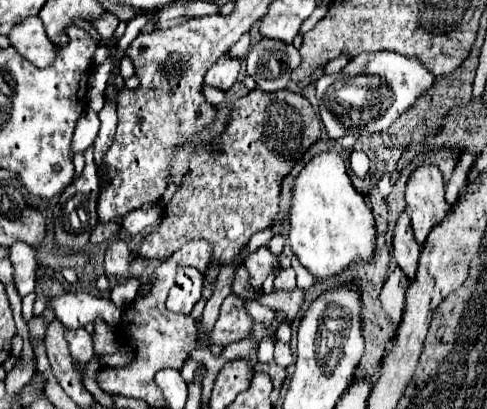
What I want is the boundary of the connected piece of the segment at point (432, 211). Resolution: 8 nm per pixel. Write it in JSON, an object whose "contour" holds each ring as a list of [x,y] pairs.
{"contour":[[[435,166],[417,168],[407,182],[407,212],[419,244],[427,240],[427,234],[437,226],[451,206],[445,200],[443,176]]]}

